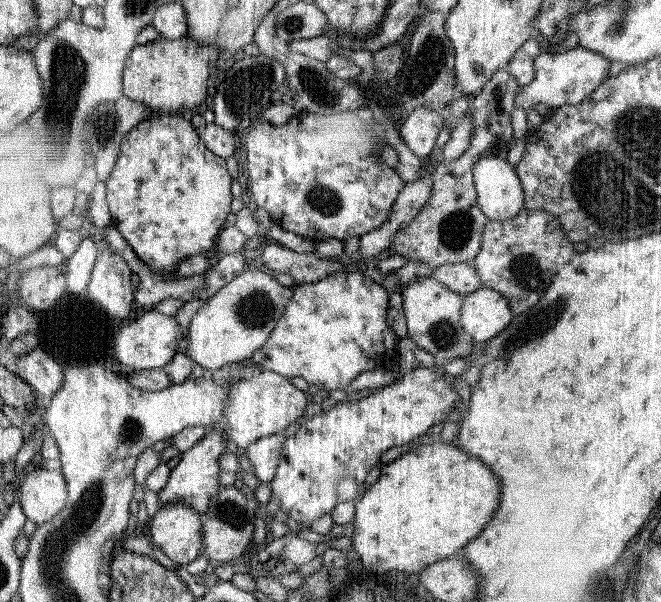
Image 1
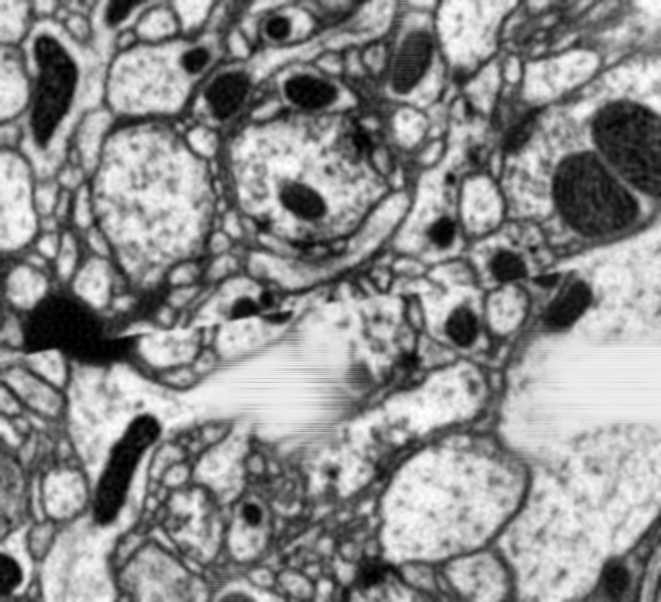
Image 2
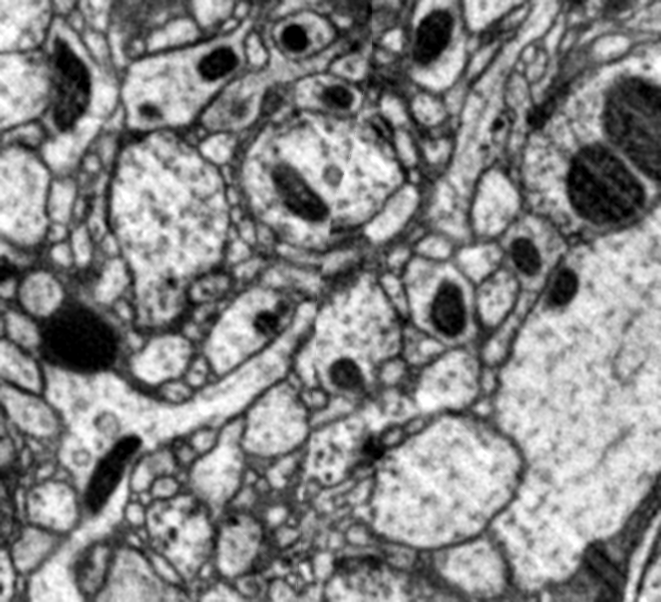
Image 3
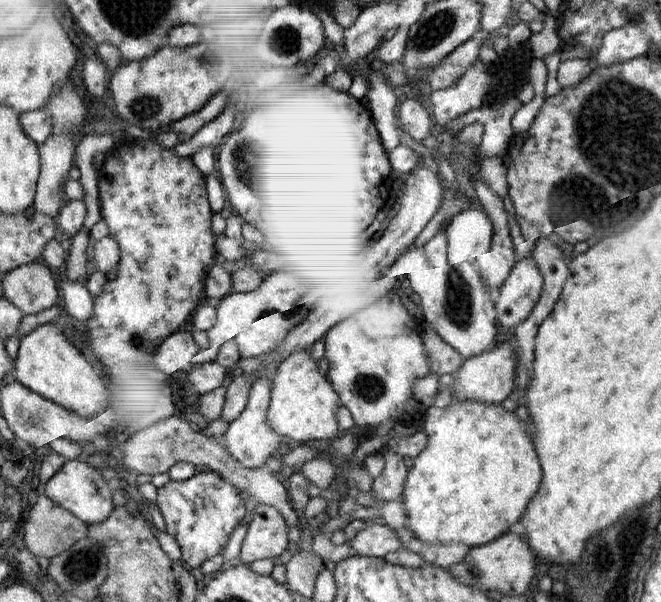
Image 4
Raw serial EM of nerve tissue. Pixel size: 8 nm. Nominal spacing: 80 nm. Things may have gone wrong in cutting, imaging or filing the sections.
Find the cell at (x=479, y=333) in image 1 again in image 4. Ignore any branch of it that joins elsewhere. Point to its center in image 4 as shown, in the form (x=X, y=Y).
(x=522, y=290)

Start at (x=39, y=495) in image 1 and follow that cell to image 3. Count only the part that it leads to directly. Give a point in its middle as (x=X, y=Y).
(x=55, y=505)

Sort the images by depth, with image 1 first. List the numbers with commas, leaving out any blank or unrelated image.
1, 2, 3, 4

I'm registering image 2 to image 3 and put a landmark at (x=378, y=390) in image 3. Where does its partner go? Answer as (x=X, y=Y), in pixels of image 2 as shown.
(x=393, y=398)

